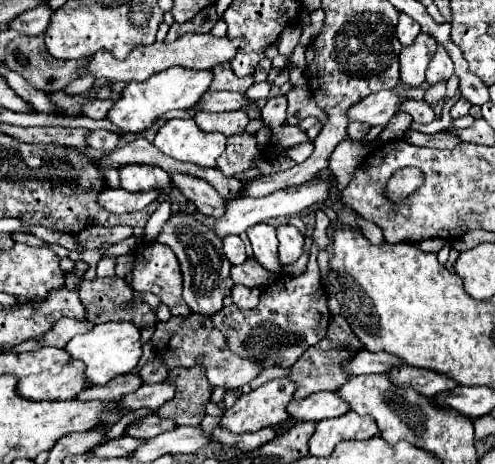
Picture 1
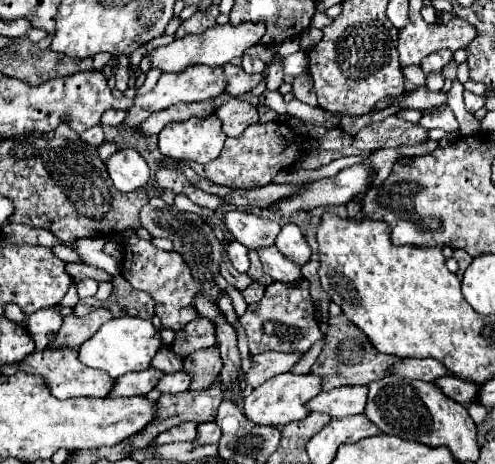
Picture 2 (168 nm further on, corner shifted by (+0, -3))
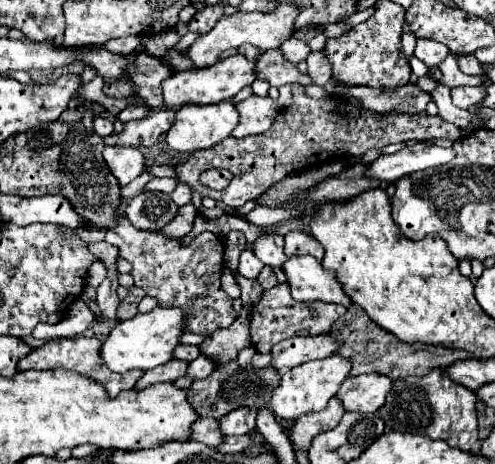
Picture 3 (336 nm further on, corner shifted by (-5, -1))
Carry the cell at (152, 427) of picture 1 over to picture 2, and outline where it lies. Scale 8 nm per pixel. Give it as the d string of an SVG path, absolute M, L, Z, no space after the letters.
M185 422L185 424L179 424L179 426L173 426L173 428L169 428L169 430L165 430L165 432L161 432L153 442L155 444L169 444L169 442L191 442L191 440L195 440L195 428L197 428L197 424L189 424L189 422Z

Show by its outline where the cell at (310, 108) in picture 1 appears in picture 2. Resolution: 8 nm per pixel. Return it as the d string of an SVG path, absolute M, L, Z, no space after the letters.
M303 72L303 74L299 74L299 76L295 78L293 88L291 88L291 94L293 94L297 100L309 104L309 106L317 106L317 96L315 96L315 92L313 92L313 80L311 80L311 76L309 76L307 72Z

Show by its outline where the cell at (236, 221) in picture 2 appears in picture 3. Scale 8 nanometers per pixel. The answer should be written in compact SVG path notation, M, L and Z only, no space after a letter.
M268 234L254 242L254 254L268 266L282 266L288 256L284 254L284 238L280 234Z

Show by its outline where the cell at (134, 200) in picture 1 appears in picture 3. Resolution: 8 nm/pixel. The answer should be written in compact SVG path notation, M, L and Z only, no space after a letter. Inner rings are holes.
M292 84L292 104L278 114L274 126L270 126L266 134L256 134L246 138L228 136L210 150L200 150L190 154L186 164L176 166L176 172L180 176L180 182L188 184L192 190L200 192L202 196L212 196L220 204L240 208L248 200L256 200L274 182L286 178L292 172L310 168L316 162L326 162L330 158L360 156L372 148L384 148L388 144L398 144L398 142L410 142L410 140L420 142L434 138L460 140L460 136L462 136L460 128L442 120L440 116L428 116L426 112L378 114L366 110L360 104L348 104L348 102L342 104L338 100L314 100L306 96L302 84ZM208 168L226 168L234 174L234 178L224 190L220 192L210 190L200 182L200 174Z

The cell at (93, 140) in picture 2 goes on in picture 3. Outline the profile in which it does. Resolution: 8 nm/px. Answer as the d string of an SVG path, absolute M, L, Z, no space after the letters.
M108 116L94 117L93 126L96 128L96 134L100 134L102 138L104 138L104 136L110 136L110 134L114 132L113 122Z

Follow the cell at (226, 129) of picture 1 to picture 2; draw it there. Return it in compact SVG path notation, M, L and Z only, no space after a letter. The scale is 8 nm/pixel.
M241 98L225 100L217 108L215 116L221 120L223 132L227 136L239 136L247 126L251 126L259 120L257 108L253 104L249 104L247 100L241 100Z

